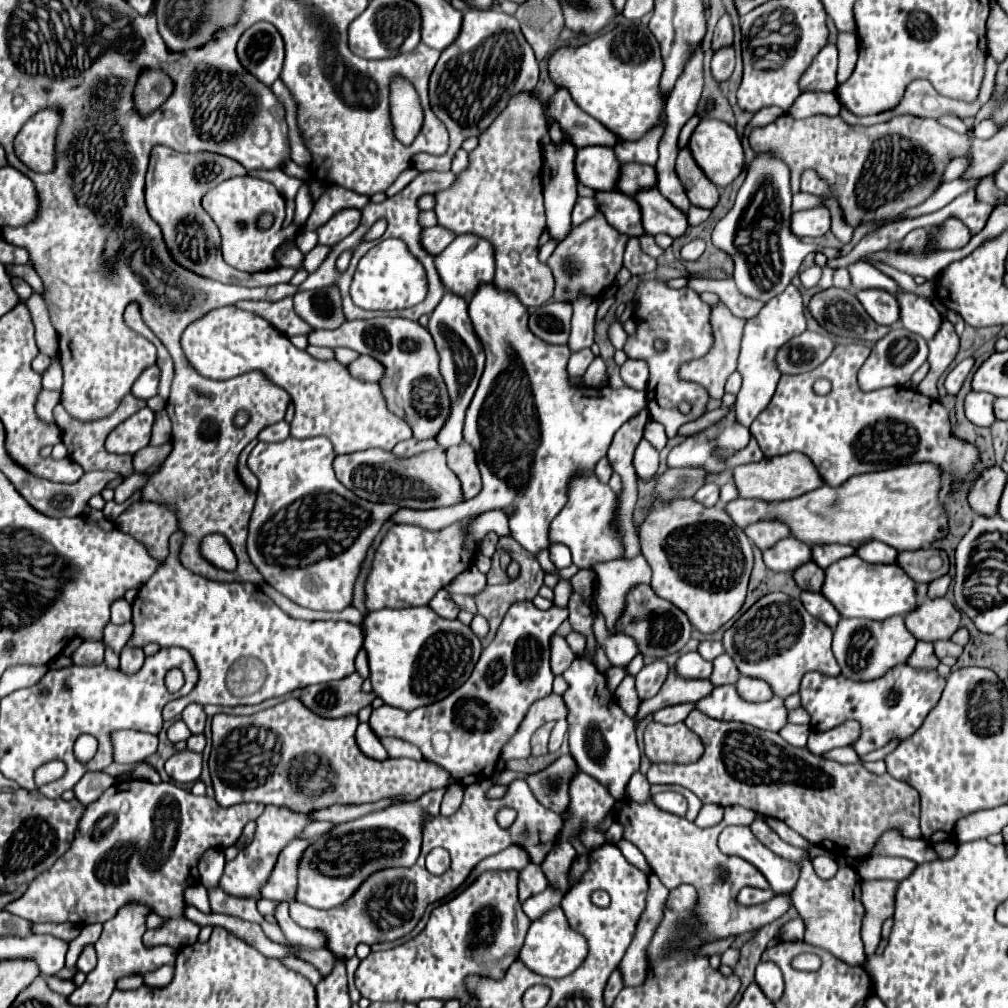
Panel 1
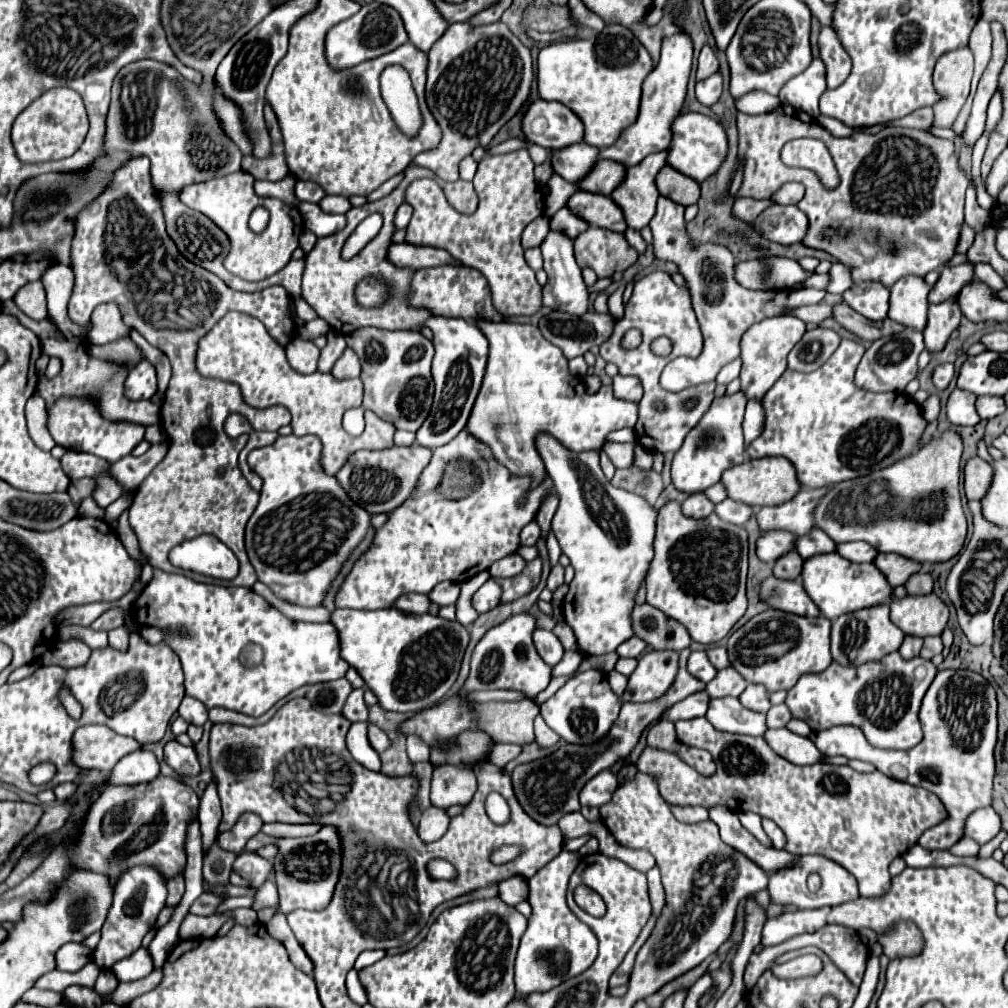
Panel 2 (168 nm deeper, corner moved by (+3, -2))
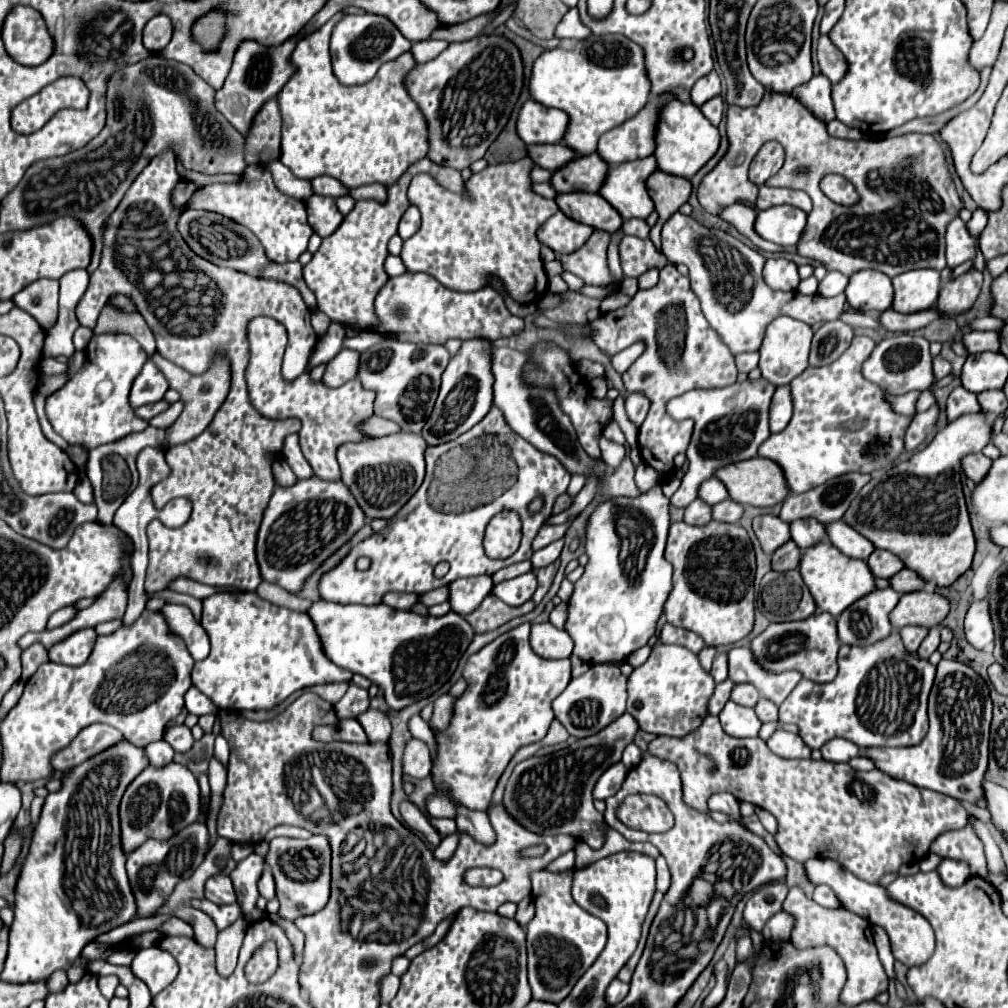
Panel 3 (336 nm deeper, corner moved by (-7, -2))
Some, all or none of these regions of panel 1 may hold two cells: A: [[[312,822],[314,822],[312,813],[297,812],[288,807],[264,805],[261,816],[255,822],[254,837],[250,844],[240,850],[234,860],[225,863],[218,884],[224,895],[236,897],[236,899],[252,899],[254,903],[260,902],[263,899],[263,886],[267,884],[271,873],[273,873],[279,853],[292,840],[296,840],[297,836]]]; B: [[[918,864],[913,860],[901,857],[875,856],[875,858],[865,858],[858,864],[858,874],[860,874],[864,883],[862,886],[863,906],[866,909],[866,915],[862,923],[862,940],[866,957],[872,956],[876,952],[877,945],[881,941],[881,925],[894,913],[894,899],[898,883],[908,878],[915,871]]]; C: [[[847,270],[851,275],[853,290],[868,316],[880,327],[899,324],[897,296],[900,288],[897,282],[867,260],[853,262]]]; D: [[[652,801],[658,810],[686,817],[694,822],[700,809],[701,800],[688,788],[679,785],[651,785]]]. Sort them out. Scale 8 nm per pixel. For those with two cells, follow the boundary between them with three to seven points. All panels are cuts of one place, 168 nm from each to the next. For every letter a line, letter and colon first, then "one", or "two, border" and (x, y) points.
A: one
B: two, border (863, 880), (892, 879), (897, 883)
C: two, border (855, 290), (878, 288), (888, 291), (896, 297)
D: two, border (652, 795), (661, 790), (677, 791), (686, 799), (686, 816)

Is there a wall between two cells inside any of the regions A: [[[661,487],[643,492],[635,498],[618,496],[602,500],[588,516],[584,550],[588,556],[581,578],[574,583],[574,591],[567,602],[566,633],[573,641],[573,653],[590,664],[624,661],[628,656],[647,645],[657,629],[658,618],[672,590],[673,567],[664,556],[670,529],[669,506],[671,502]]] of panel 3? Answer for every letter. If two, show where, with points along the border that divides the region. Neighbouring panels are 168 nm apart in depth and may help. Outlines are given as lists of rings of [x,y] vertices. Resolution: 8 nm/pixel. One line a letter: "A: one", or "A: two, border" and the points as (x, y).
A: one

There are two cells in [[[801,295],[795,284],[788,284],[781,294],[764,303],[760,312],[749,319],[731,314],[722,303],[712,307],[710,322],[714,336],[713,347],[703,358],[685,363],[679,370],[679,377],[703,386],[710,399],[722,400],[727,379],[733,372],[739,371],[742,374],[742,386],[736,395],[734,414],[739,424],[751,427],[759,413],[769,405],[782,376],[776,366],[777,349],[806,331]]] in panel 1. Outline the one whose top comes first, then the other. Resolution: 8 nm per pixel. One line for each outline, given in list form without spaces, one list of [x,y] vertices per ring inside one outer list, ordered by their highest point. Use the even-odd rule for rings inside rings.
[[[788,284],[787,288],[777,296],[764,303],[760,312],[746,319],[740,343],[737,371],[742,374],[742,386],[736,395],[734,414],[739,424],[751,427],[759,413],[763,412],[775,393],[782,374],[776,366],[776,353],[779,347],[800,336],[806,331],[806,316],[802,293],[795,284]]]
[[[719,303],[711,309],[710,322],[714,336],[713,347],[703,358],[685,363],[679,370],[679,377],[703,386],[708,392],[710,399],[722,400],[727,379],[733,372],[737,371],[740,343],[742,342],[742,333],[746,319],[731,314],[731,311],[726,308],[725,304]]]

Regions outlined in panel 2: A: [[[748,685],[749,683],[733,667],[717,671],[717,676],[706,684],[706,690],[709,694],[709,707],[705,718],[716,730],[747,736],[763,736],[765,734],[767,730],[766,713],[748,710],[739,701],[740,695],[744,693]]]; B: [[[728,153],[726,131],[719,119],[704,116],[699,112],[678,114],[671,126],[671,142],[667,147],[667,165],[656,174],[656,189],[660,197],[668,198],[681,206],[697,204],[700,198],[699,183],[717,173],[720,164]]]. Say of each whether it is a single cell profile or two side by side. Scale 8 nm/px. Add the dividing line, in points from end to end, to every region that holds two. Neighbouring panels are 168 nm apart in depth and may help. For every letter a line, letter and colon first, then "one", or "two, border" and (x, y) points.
A: two, border (738, 698), (724, 696), (709, 699)
B: two, border (667, 165), (688, 175), (698, 183)

